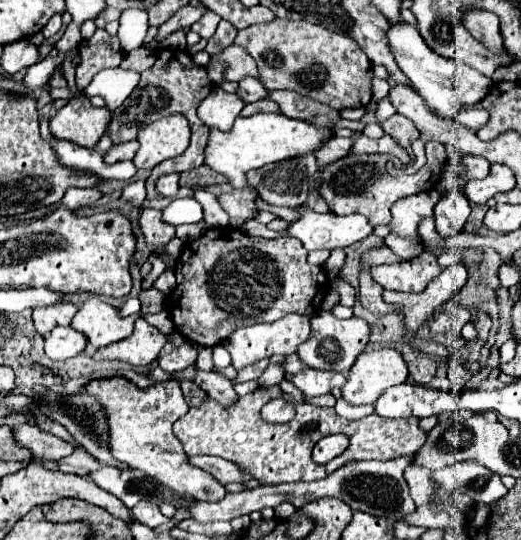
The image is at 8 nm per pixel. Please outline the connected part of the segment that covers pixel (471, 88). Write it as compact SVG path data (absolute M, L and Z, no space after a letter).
M409 23L391 25L391 31L387 37L389 37L391 53L395 55L399 69L411 79L415 91L423 97L427 107L431 107L437 115L443 115L445 119L455 119L455 113L459 111L461 103L465 105L477 103L477 99L483 99L489 87L493 85L489 77L481 75L467 63L459 63L455 59L441 57L435 51L431 51L427 43L423 43L423 37L419 35L419 31Z

